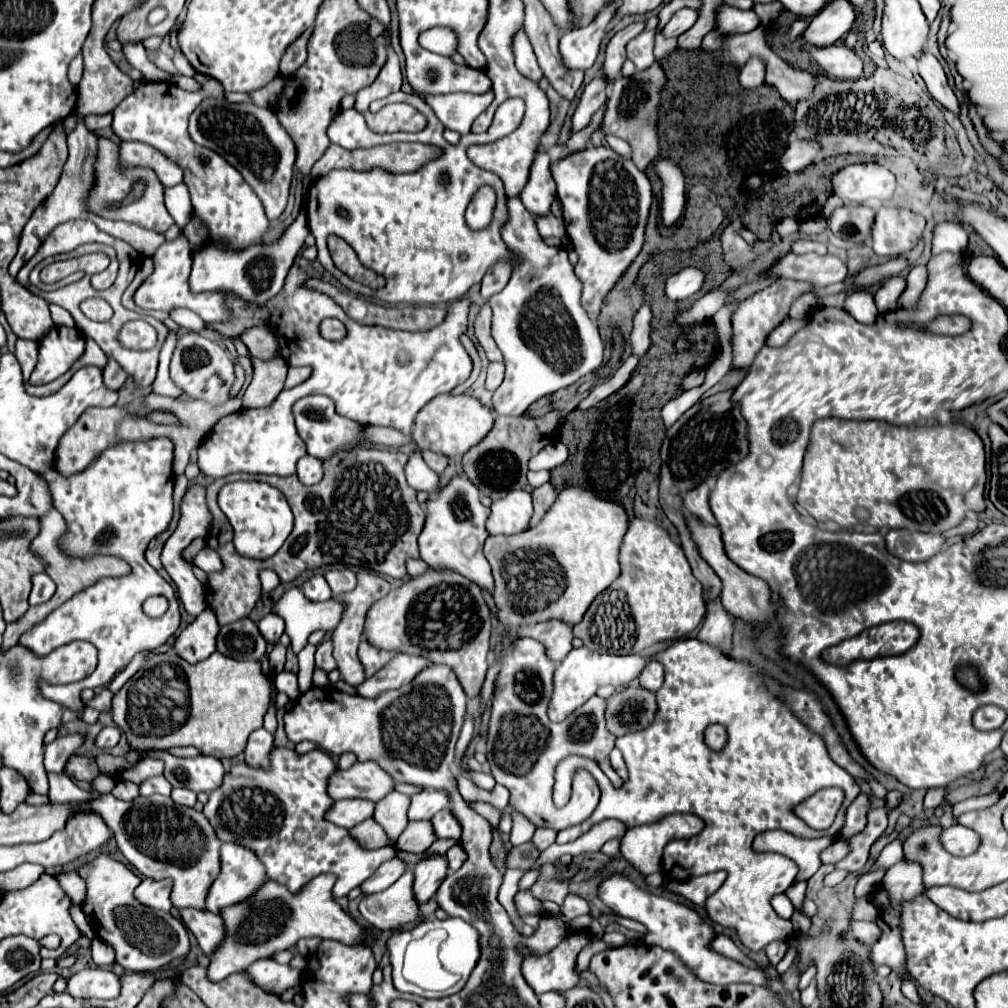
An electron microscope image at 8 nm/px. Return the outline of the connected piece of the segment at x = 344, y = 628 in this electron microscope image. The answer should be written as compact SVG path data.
M362 571L358 573L358 587L354 591L350 591L350 595L340 595L338 599L346 603L346 615L342 615L342 623L338 623L338 627L334 629L334 635L332 635L332 641L334 641L334 655L336 655L336 663L338 663L338 669L340 669L340 675L346 683L358 687L366 681L366 675L364 675L364 667L358 659L358 645L362 641L362 633L364 633L364 623L366 623L366 613L368 609L378 601L382 599L384 595L388 595L390 591L390 583L372 573L372 571Z

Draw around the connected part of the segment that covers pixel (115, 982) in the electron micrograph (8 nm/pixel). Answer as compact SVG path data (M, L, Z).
M88 967L68 979L66 993L76 999L114 999L120 993L120 977L108 969Z

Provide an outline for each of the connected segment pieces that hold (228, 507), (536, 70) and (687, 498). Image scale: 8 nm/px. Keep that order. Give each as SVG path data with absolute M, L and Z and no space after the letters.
M236 481L228 483L218 495L218 505L234 527L234 547L242 557L270 559L292 531L292 511L282 491L268 483Z
M518 31L518 35L514 37L514 55L516 55L516 67L518 71L522 71L522 75L526 75L532 81L540 81L544 79L542 69L538 67L538 59L534 55L534 49L530 47L530 41L526 39L524 31Z
M702 483L702 487L696 487L694 491L686 493L684 495L684 507L690 511L690 515L694 515L698 521L706 523L706 525L716 525L716 519L710 511L710 505L708 505L708 487Z

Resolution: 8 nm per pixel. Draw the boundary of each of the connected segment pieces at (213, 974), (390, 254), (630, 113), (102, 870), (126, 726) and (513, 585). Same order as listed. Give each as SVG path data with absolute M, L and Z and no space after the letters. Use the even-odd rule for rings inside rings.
M318 875L314 877L306 889L300 893L290 893L284 885L266 881L258 891L230 907L224 907L220 911L220 917L224 921L224 939L220 947L210 955L208 975L214 981L222 981L232 973L240 973L248 969L252 963L260 959L272 959L274 953L292 949L298 939L302 937L322 937L322 939L334 939L344 945L354 945L362 939L366 939L366 933L358 927L358 923L346 915L346 911L334 901L332 887L336 883L334 875Z
M508 99L504 101L494 115L494 123L488 131L474 135L468 133L460 139L458 145L450 145L444 139L444 127L434 117L430 107L416 107L428 117L428 125L424 131L416 135L380 135L374 133L364 117L356 109L340 111L330 127L328 137L332 143L344 149L370 149L376 145L396 143L396 141L420 141L428 145L442 145L444 155L436 161L434 169L420 169L416 173L390 173L382 169L370 171L352 171L352 169L334 169L326 177L320 177L312 183L308 191L308 227L316 237L318 245L318 261L326 271L330 271L344 287L364 297L376 297L386 303L412 303L412 305L438 305L438 303L452 303L464 299L466 293L482 283L484 275L494 267L498 261L506 259L510 265L518 265L520 257L512 253L500 237L502 225L508 223L508 205L504 183L496 173L484 171L476 167L466 157L468 145L474 143L492 143L498 141L512 131L518 129L524 117L524 103L522 99ZM480 185L492 185L498 191L498 203L494 209L494 221L486 231L472 231L466 227L464 211ZM340 211L346 211L344 217ZM328 235L342 237L360 257L362 265L374 269L376 273L386 277L386 287L382 291L374 291L366 285L352 281L346 273L342 273L326 247ZM466 253L466 259L460 255Z
M654 61L652 67L644 71L636 71L632 77L620 77L612 85L612 99L606 103L604 119L602 119L602 131L604 135L614 135L630 143L632 147L632 161L634 165L646 173L648 165L656 161L660 155L660 143L658 143L658 115L662 107L662 89L666 87L668 79L658 61Z
M98 855L92 865L80 869L80 877L88 887L82 911L86 913L88 923L94 927L94 933L114 945L116 963L120 963L126 971L152 973L168 965L174 957L184 957L188 953L190 941L186 927L170 913L156 913L136 901L134 889L142 879L126 865L110 855Z
M174 651L150 655L142 669L126 681L126 685L114 695L112 717L120 731L128 737L130 747L134 749L170 749L192 745L204 755L214 757L236 757L244 753L248 737L252 731L262 727L270 703L270 683L262 673L260 661L236 661L218 651L208 659L190 665Z
M572 485L560 491L558 499L536 527L514 535L490 535L484 543L484 557L490 563L496 579L494 603L498 607L500 623L510 627L534 625L550 619L562 619L570 625L580 623L594 597L620 575L618 549L626 531L628 511L620 503L600 499L600 495L594 491Z

